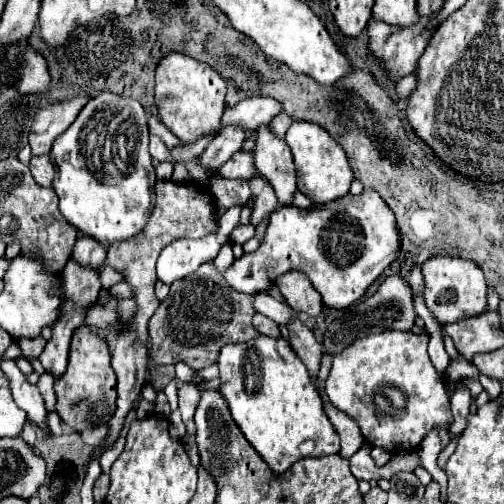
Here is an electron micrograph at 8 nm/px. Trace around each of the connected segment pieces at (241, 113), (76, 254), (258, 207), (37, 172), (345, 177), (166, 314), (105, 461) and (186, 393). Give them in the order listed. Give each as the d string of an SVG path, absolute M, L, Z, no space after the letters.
M250 97L240 101L234 107L228 107L222 117L222 127L226 125L242 125L250 131L254 131L262 123L270 123L276 115L280 115L284 109L278 99L274 97Z
M80 237L74 245L72 259L80 263L82 267L100 267L106 261L106 249L92 237Z
M262 177L262 179L264 179L264 191L254 201L254 207L252 207L252 225L258 225L262 221L262 217L272 213L276 209L276 205L278 205L278 197L276 197L272 185L268 183L266 177Z
M40 155L40 157L32 157L30 161L30 171L36 179L36 183L40 183L42 187L52 187L54 181L54 165L50 161L48 155Z
M294 121L292 127L286 131L284 139L294 155L294 163L296 163L296 171L298 171L298 189L314 205L324 205L324 203L336 201L350 191L354 173L350 169L348 157L346 157L344 149L340 147L340 143L336 143L336 139L332 139L332 135L324 127L320 127L316 123L308 123L308 121Z
M212 261L204 263L202 267L196 269L196 273L176 281L170 285L168 297L160 303L156 313L152 315L148 323L148 333L150 333L150 357L154 359L156 365L174 365L178 361L188 363L192 369L202 369L208 367L216 361L216 355L220 349L228 343L244 343L246 339L252 339L252 335L258 335L258 331L252 327L252 295L240 295L238 291L232 291L228 283L224 283L224 275L212 267Z
M139 395L139 397L134 403L134 407L130 410L130 412L128 413L125 419L124 426L115 444L112 447L110 447L108 450L106 450L102 454L102 457L100 457L100 466L103 473L109 474L111 470L111 466L113 465L114 461L116 461L116 459L122 453L125 447L126 436L129 430L129 426L136 419L136 410L139 406L141 399L142 399L142 396Z
M180 383L178 385L178 409L182 413L182 421L186 423L186 431L190 435L194 435L196 427L194 427L194 413L196 413L196 407L200 403L200 391L196 385L188 385L188 383Z

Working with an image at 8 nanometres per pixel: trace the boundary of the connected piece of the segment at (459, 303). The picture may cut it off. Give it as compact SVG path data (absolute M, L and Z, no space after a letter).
M436 255L422 265L422 273L426 279L426 305L440 321L440 325L448 325L460 321L462 317L480 315L482 311L486 311L488 285L484 273L480 271L480 267L476 267L476 263L466 259L454 259L448 255Z

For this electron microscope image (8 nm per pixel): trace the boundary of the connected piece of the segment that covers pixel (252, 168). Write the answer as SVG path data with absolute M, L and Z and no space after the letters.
M238 151L236 155L232 155L228 159L228 163L224 163L224 167L218 169L218 175L228 177L228 179L244 179L250 181L256 175L256 165L254 165L254 157L250 151Z

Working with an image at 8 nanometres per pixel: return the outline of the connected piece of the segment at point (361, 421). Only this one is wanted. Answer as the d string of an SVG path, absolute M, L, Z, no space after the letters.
M384 331L358 339L346 351L334 357L332 371L326 381L326 393L334 407L356 419L368 445L382 447L390 453L404 453L416 449L432 429L450 431L454 419L450 411L446 379L444 373L436 371L428 355L428 341L428 335L416 335L410 331Z

